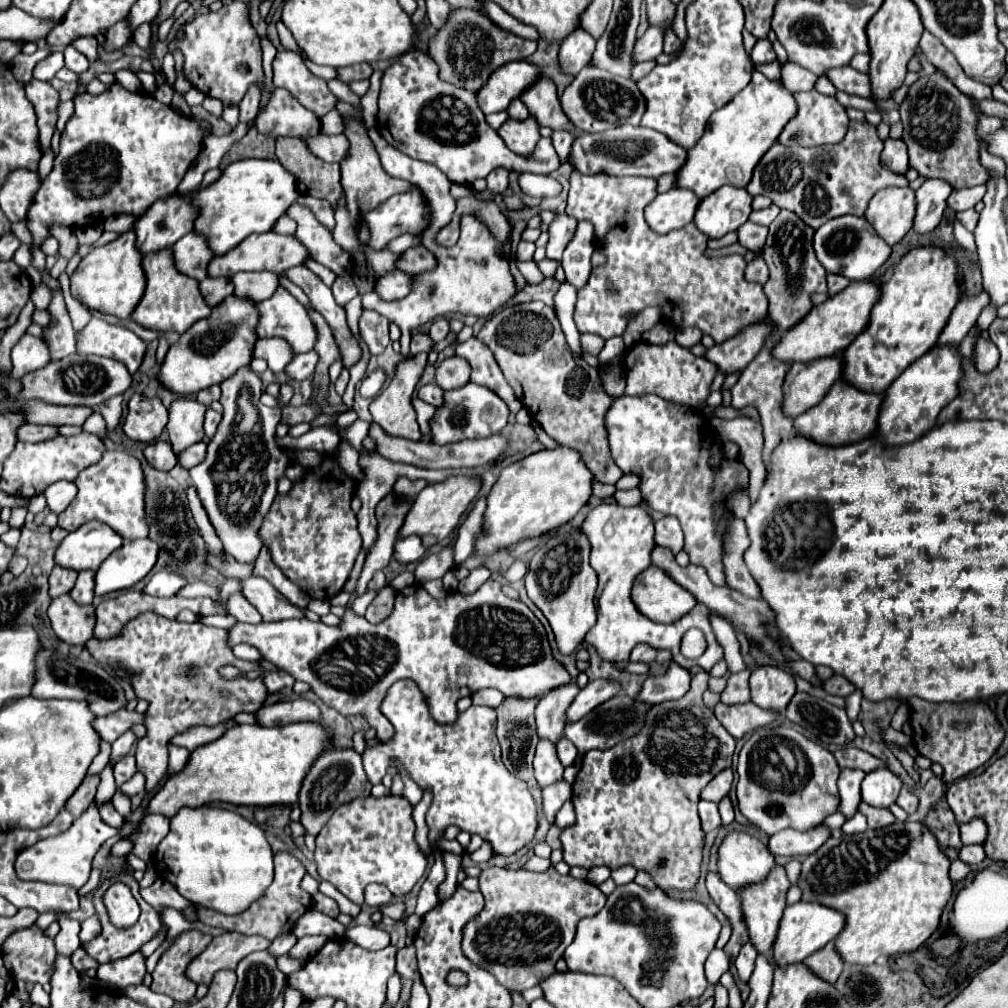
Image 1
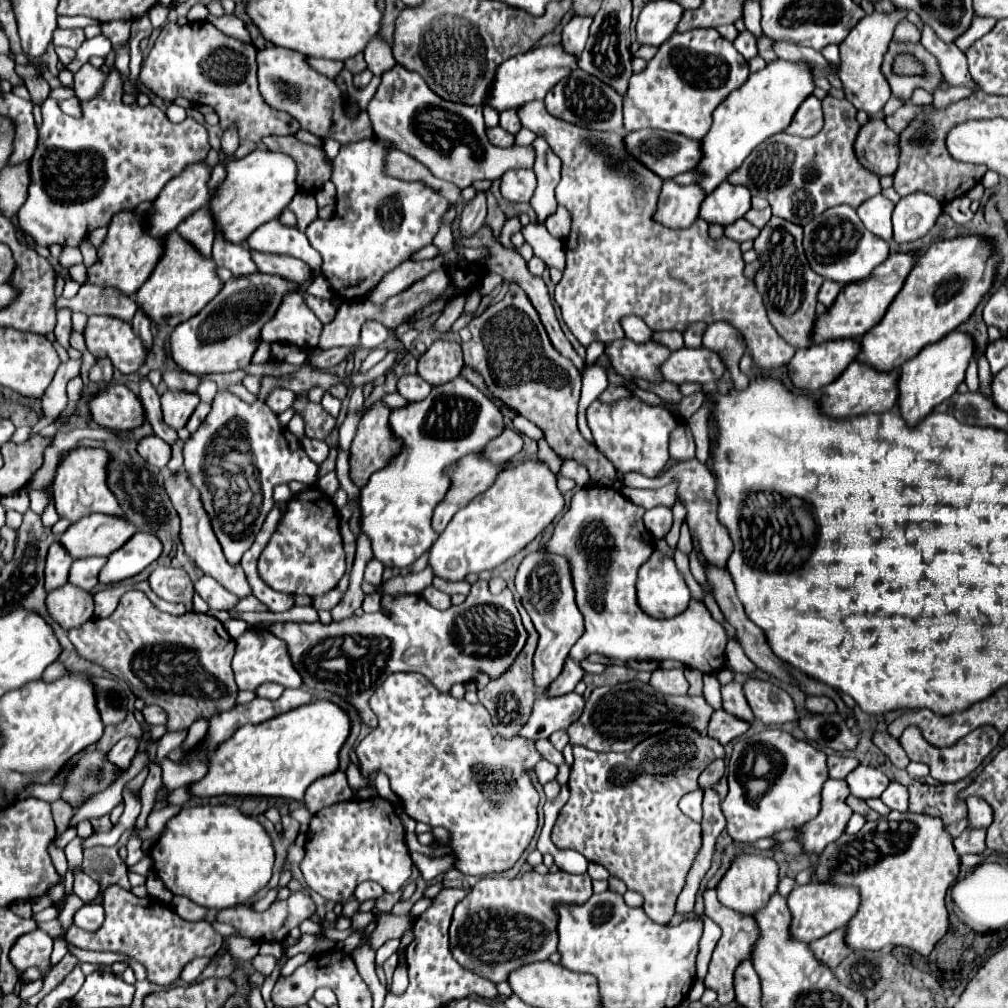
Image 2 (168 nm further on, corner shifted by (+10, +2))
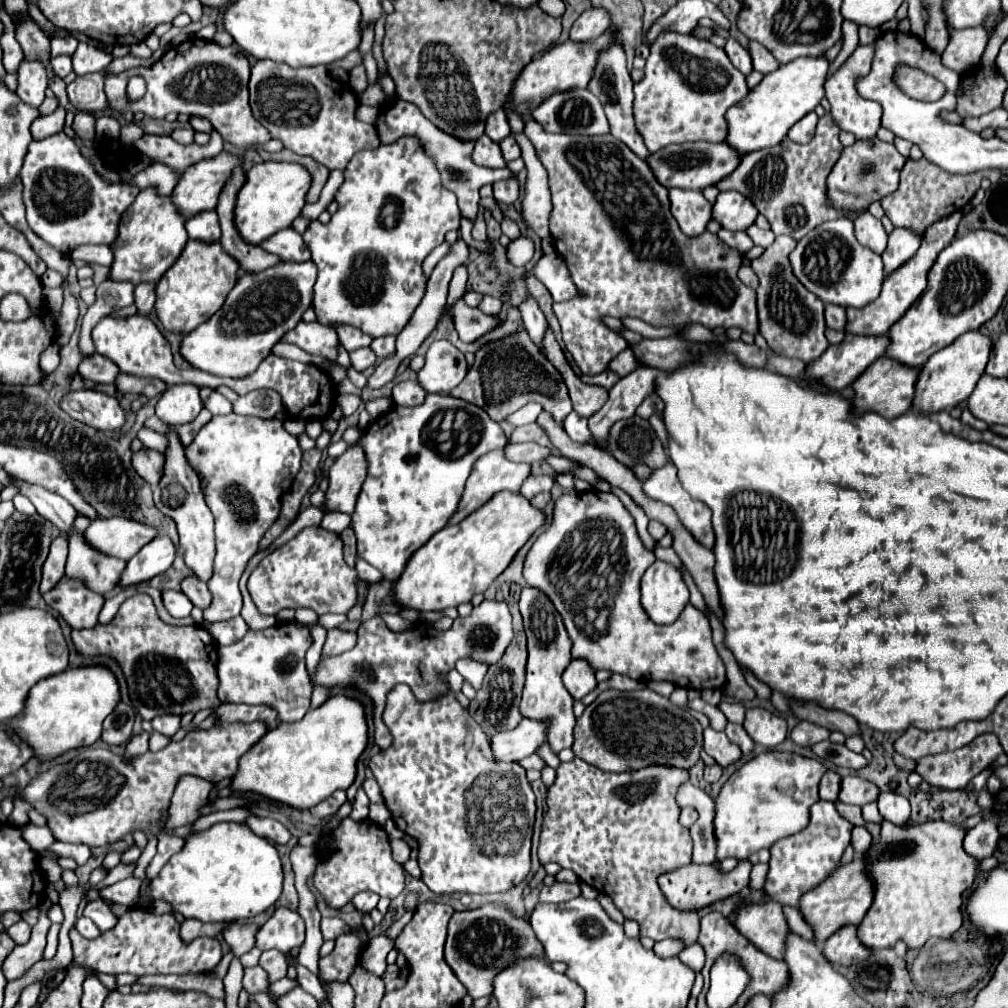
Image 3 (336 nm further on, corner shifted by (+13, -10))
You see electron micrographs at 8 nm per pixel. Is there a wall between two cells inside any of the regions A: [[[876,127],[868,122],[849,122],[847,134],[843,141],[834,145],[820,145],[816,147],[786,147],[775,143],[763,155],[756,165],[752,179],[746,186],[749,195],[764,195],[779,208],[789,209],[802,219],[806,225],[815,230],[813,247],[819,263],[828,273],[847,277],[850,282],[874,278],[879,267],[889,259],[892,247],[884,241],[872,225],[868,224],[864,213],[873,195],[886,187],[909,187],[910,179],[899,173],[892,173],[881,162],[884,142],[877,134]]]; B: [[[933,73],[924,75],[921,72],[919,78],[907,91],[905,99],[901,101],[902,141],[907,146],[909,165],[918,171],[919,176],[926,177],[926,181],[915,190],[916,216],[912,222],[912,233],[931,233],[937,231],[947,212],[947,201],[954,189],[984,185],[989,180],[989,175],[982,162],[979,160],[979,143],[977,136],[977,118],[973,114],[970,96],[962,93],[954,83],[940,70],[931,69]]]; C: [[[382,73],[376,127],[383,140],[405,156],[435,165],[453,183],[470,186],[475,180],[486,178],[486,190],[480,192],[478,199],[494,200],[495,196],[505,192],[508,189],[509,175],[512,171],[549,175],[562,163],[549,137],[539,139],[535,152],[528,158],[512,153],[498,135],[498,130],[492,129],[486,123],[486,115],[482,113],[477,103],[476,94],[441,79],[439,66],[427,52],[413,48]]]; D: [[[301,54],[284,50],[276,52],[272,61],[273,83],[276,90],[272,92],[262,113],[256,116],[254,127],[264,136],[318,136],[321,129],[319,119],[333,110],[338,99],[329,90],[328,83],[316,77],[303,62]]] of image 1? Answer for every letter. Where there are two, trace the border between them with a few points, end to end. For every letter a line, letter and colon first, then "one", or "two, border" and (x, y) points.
A: two, border (863, 216), (849, 213), (840, 214), (827, 220), (815, 230)
B: two, border (926, 179), (939, 177), (946, 180), (954, 188)
C: two, border (511, 172), (504, 165), (496, 166), (485, 177)
D: two, border (276, 89), (285, 89), (319, 118)

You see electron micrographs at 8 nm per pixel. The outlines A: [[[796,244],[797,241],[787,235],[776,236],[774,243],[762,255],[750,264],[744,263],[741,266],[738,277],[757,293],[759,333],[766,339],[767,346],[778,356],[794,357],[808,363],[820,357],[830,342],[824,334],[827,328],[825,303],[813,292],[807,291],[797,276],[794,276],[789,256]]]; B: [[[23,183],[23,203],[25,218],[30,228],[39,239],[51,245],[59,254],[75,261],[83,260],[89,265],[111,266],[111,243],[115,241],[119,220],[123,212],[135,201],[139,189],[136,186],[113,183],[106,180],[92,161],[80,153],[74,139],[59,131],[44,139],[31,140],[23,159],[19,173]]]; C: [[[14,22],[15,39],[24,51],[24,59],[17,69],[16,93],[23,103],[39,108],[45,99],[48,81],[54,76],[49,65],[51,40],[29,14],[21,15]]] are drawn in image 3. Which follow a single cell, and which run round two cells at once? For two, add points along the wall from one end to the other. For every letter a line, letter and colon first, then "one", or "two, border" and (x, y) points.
A: two, border (750, 264), (753, 273), (758, 279), (756, 288)
B: two, border (109, 246), (104, 243), (80, 245), (71, 254), (72, 257)
C: two, border (24, 56), (28, 55), (40, 59), (44, 64), (46, 72), (51, 77)

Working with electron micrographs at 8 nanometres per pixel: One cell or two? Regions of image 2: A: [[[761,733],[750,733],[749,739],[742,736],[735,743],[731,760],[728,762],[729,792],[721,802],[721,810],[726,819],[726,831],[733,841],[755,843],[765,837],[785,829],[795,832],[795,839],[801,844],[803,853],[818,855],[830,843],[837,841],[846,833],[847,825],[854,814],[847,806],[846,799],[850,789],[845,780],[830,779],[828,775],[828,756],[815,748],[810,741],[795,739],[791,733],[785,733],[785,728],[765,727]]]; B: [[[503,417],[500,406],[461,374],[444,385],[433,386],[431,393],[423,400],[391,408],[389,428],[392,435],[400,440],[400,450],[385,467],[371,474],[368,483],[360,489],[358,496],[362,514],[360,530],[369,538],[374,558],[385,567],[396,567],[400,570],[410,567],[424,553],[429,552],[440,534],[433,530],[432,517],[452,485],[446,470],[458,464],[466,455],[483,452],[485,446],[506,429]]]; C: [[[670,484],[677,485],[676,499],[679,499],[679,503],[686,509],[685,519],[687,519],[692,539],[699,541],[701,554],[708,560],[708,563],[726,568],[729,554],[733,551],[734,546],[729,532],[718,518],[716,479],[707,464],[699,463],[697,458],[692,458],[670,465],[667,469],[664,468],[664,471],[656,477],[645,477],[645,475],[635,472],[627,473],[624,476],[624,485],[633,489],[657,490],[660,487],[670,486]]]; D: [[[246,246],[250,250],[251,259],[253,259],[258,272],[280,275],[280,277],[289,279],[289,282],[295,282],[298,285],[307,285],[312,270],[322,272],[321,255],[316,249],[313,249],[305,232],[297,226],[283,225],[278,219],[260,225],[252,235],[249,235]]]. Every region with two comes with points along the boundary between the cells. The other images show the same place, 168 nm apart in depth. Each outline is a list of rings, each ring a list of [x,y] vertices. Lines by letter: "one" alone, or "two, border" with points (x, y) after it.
A: two, border (829, 779), (823, 784), (818, 812), (807, 822), (803, 822), (793, 829)
B: one
C: one
D: two, border (250, 250), (254, 249), (266, 253), (294, 256), (300, 258), (311, 270)

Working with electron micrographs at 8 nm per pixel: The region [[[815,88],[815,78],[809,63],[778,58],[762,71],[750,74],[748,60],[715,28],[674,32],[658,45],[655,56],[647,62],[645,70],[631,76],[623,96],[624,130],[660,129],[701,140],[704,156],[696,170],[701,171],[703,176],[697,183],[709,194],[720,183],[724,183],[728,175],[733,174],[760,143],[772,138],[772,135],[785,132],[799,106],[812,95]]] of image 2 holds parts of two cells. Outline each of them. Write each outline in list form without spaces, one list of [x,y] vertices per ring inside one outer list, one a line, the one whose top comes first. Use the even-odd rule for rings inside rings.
[[[715,28],[674,32],[663,43],[641,73],[634,73],[623,96],[626,132],[660,129],[704,139],[713,123],[713,113],[724,99],[749,77],[748,60]]]
[[[778,58],[762,71],[749,74],[747,82],[718,105],[713,113],[710,131],[701,140],[704,156],[696,170],[701,171],[703,176],[697,183],[706,194],[724,183],[728,175],[733,174],[765,139],[785,132],[799,106],[812,95],[815,88],[811,66],[806,62]]]

